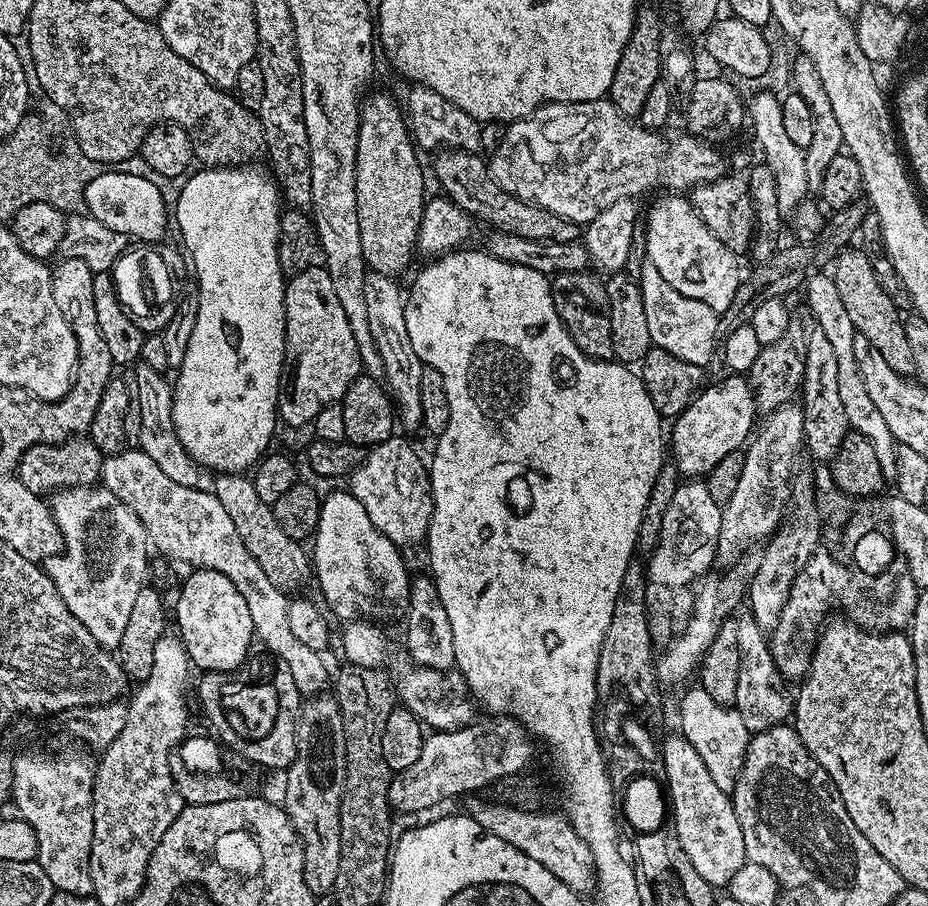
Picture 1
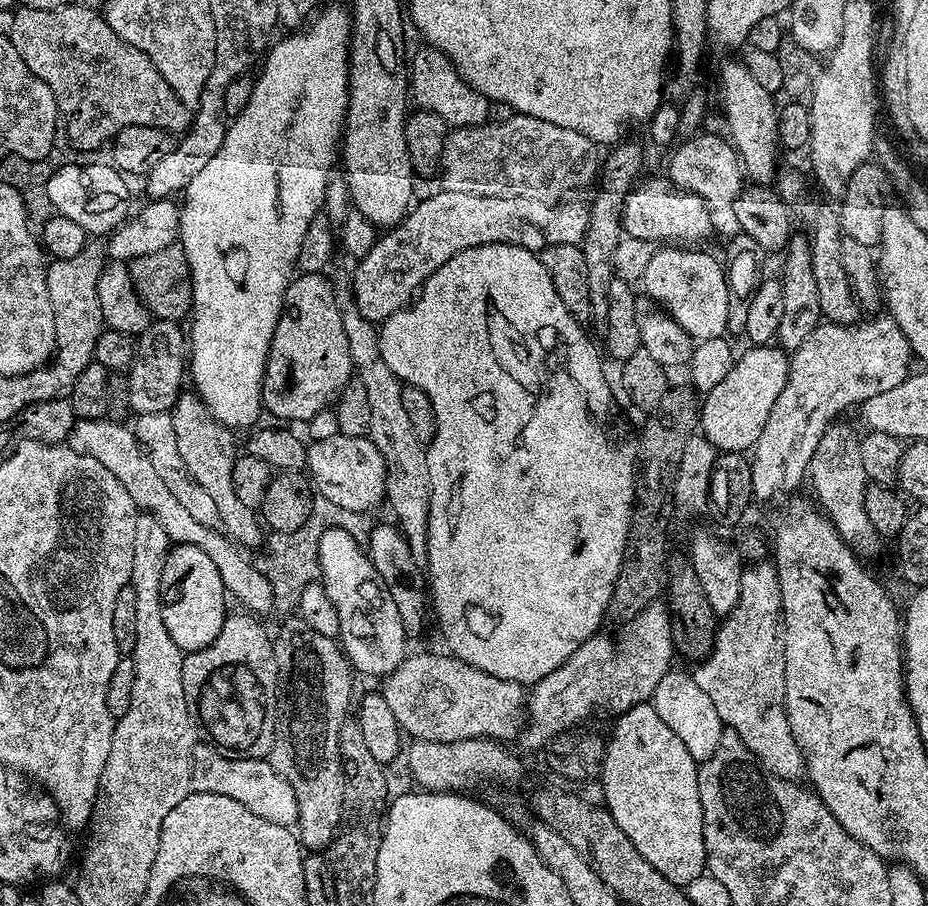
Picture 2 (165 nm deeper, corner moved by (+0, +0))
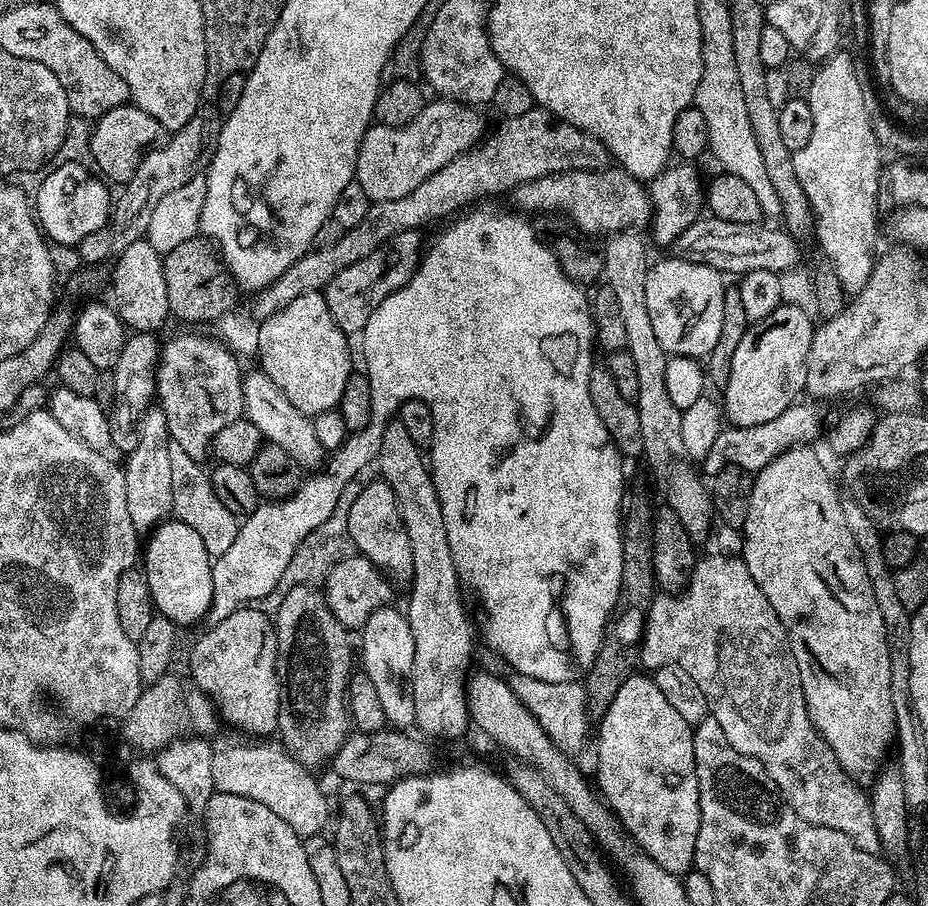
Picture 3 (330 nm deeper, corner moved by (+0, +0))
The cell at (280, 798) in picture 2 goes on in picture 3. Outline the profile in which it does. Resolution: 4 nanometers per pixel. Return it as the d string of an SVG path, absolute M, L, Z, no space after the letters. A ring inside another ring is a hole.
M230 746L217 749L211 769L217 792L252 798L269 807L302 838L319 835L328 820L328 802L313 776L287 752L272 746Z

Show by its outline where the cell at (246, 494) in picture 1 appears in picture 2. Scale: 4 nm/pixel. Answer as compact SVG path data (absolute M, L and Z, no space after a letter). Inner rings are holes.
M192 390L181 391L170 415L174 422L174 435L178 438L178 454L182 454L182 462L186 462L186 470L194 478L194 482L198 482L198 486L202 486L202 490L210 494L220 515L219 527L241 549L256 548L260 543L261 547L266 540L261 517L257 509L246 506L246 502L238 498L238 490L234 486L234 462L238 452L237 449L232 449L233 429L215 420L208 413L208 407Z

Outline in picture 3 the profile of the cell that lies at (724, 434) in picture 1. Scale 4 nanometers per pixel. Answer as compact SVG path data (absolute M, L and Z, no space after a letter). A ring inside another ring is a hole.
M781 303L766 318L749 323L738 346L735 347L734 358L731 359L730 374L726 386L722 390L722 412L727 423L733 428L746 426L762 426L762 422L770 422L770 418L778 418L782 410L797 403L798 394L805 391L807 382L807 354L810 351L813 317L798 306Z

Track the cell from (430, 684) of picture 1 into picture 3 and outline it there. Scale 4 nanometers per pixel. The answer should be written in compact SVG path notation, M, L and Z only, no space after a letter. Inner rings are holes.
M519 674L513 675L510 683L522 706L530 710L530 714L556 749L569 758L576 758L576 755L588 744L588 723L590 723L588 699L584 693L583 683L575 680L542 682L542 678L530 678Z

